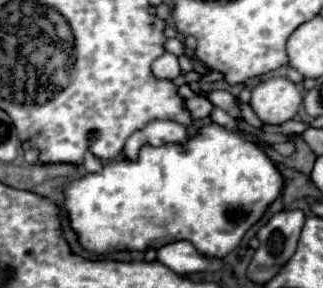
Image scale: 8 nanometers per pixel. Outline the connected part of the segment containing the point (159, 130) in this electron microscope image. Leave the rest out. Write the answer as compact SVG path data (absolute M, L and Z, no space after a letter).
M155 120L147 124L143 130L137 130L129 136L123 152L127 158L137 160L139 150L143 146L165 146L167 142L187 142L187 130L171 120Z

